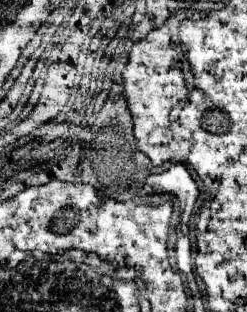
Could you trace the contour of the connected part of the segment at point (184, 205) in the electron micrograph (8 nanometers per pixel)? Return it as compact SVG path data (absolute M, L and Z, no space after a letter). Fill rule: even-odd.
M172 164L166 172L154 174L146 180L142 194L172 194L178 200L180 214L184 220L190 218L196 198L198 198L198 186L184 164Z

